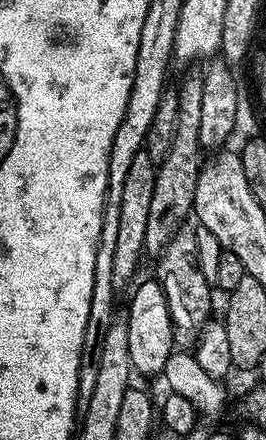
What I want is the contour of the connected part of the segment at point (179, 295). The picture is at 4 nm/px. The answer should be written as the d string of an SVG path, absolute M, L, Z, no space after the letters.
M183 223L156 259L158 262L155 276L161 282L161 289L167 294L167 306L171 310L173 327L178 333L193 331L196 333L204 328L211 316L209 311L213 308L213 296L209 293L211 281L203 278L203 270L199 270L196 233L197 228L192 223Z

